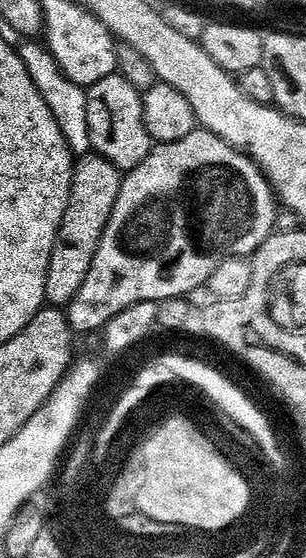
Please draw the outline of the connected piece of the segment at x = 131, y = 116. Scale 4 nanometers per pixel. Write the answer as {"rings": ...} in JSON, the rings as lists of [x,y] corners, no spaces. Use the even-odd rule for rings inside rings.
{"rings":[[[113,74],[94,82],[87,89],[86,123],[89,127],[91,151],[106,158],[122,174],[133,172],[152,152],[154,141],[146,126],[144,98],[126,78]]]}

